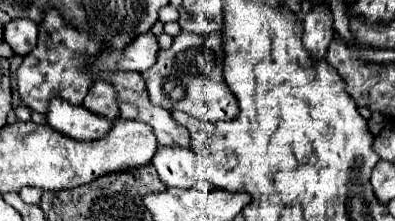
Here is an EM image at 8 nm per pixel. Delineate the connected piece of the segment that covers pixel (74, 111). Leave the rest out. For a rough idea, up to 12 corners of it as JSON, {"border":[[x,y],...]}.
{"border":[[52,99],[48,125],[76,141],[96,141],[110,121]]}

